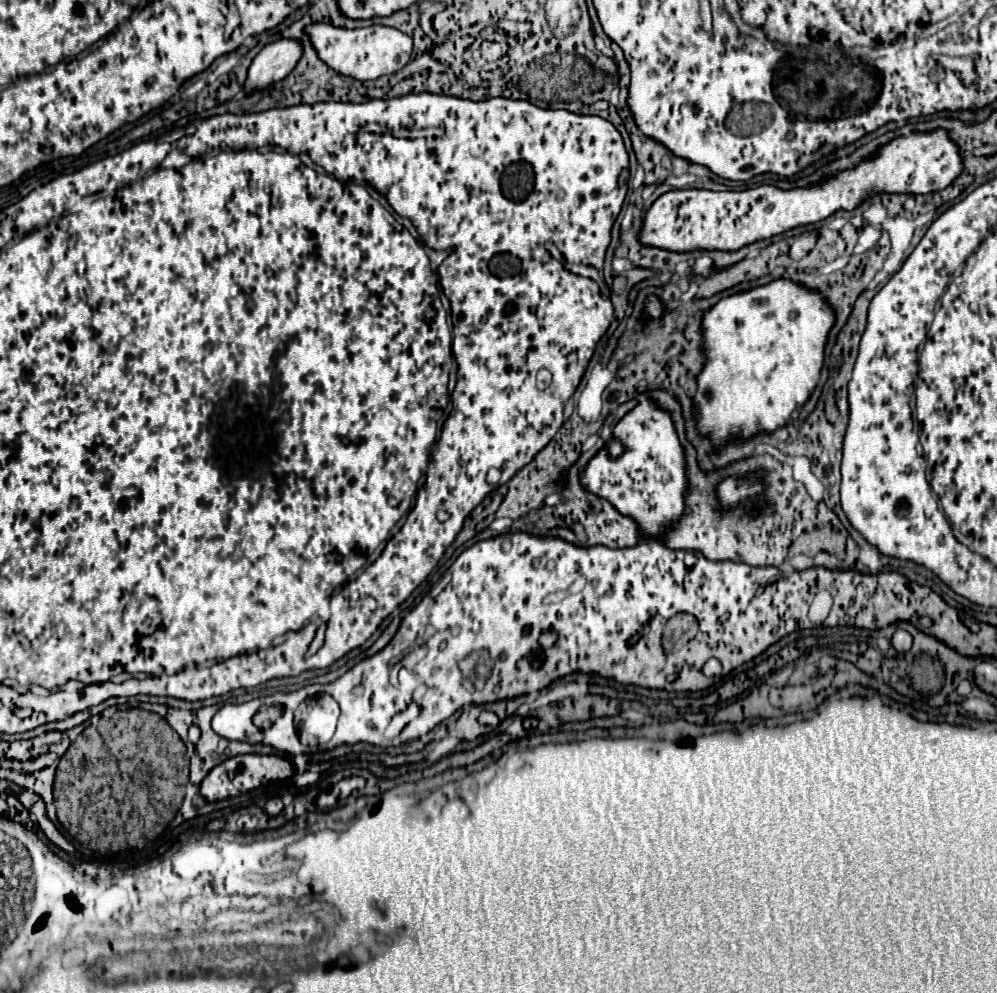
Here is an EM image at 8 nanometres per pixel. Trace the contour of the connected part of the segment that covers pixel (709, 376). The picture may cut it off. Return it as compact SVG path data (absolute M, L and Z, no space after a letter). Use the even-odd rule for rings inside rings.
M778 279L770 285L722 299L722 303L706 313L702 321L704 353L708 361L698 375L696 391L700 431L708 431L712 435L712 443L722 447L728 439L738 435L752 437L754 433L768 433L786 425L790 421L790 413L810 397L812 389L820 381L824 345L832 325L834 311L826 305L822 295L790 279Z

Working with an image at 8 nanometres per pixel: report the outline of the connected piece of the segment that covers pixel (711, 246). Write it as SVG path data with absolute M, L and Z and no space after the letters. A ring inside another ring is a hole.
M936 129L930 133L912 133L910 137L896 137L888 145L878 147L872 155L862 159L854 169L846 169L838 175L824 177L818 183L808 187L794 187L794 189L778 189L774 185L760 185L746 191L708 191L708 189L674 189L660 195L650 209L642 215L642 227L638 233L638 241L644 247L658 247L664 251L674 253L688 253L696 249L704 251L738 251L750 243L760 239L770 239L794 227L812 225L824 221L836 211L852 211L860 207L864 201L872 199L880 193L910 193L910 195L924 195L946 189L960 173L962 173L962 157L958 153L958 145L950 141L944 129Z

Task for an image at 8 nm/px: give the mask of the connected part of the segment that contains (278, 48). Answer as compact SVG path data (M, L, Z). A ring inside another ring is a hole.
M280 39L268 43L248 67L244 93L250 95L256 91L264 91L270 85L282 81L296 67L300 55L300 43L296 43L294 39Z

